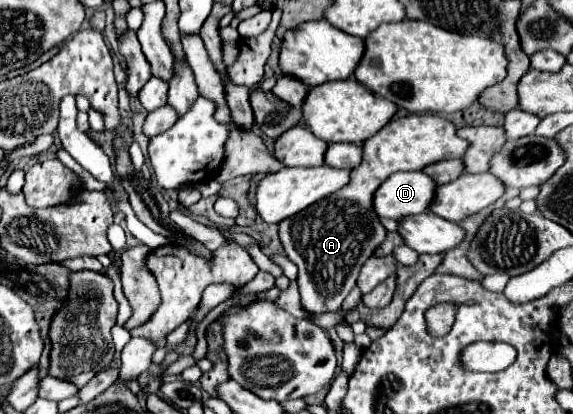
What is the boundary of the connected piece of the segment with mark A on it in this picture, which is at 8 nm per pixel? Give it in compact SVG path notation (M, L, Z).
M409 114L403 118L393 118L375 136L363 142L363 160L359 168L351 170L351 184L347 184L347 188L341 188L339 192L333 192L333 196L319 200L319 204L311 204L311 208L305 208L303 212L279 222L279 240L283 244L283 250L287 258L299 268L301 304L305 310L309 310L311 314L341 310L345 296L355 286L355 280L359 276L363 262L371 258L371 254L385 240L385 234L387 234L377 214L373 212L373 204L371 204L373 192L389 174L397 170L423 170L427 164L433 164L433 162L461 158L469 144L461 140L455 134L455 130L457 128L449 120L437 114Z

